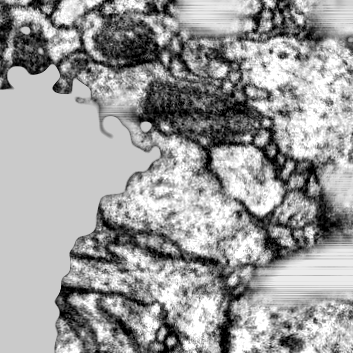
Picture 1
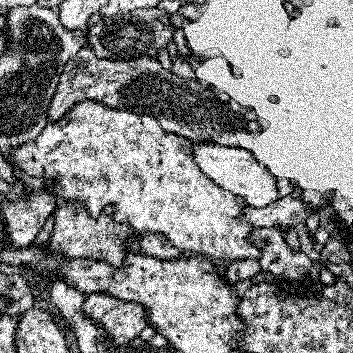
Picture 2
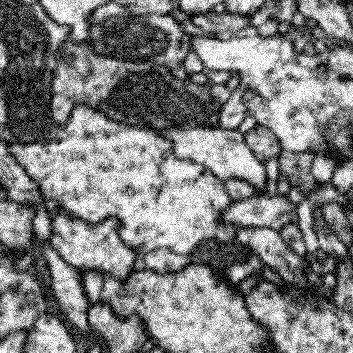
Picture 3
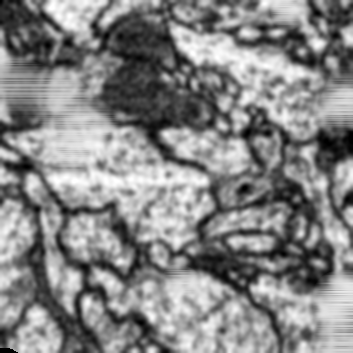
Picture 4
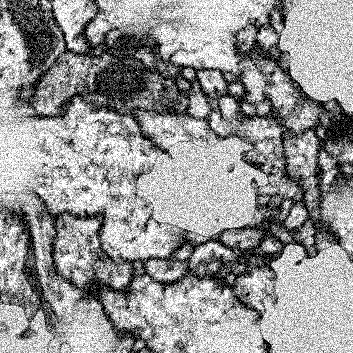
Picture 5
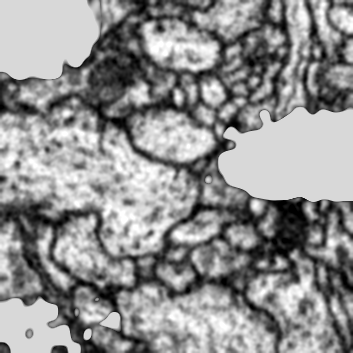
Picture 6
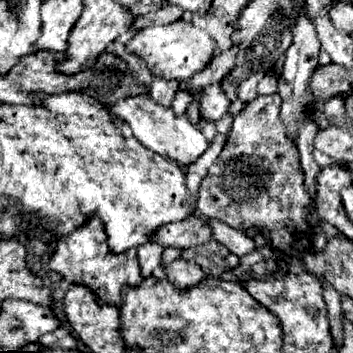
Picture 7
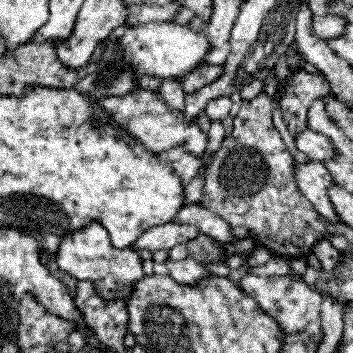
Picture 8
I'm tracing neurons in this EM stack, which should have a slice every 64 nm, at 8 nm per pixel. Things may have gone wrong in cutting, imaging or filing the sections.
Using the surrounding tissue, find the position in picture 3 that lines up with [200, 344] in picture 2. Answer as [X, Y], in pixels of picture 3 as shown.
[203, 349]

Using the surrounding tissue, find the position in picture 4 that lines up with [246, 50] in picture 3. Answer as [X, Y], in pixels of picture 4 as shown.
[230, 48]

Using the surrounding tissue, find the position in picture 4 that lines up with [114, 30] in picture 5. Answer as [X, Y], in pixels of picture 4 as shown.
[127, 22]

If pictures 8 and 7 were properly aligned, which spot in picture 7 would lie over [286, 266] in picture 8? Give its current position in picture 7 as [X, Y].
[290, 271]

